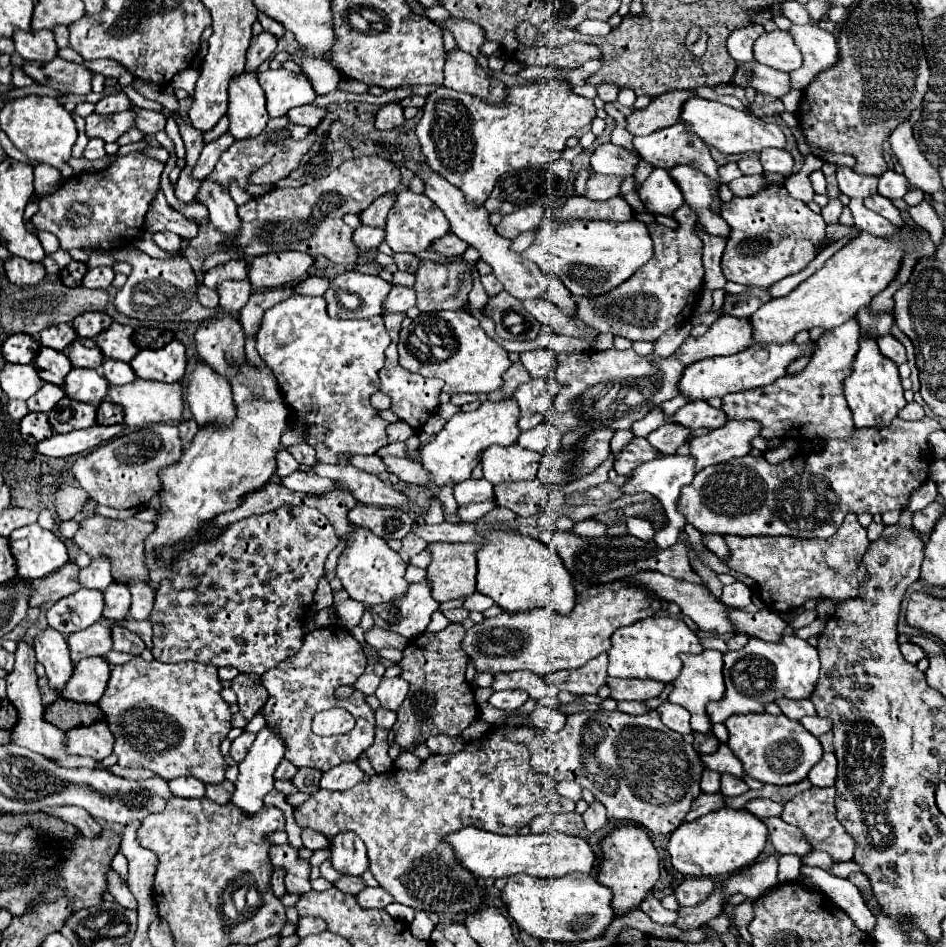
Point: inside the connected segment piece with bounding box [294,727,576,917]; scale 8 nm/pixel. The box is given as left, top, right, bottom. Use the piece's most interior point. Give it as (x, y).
(401, 817)

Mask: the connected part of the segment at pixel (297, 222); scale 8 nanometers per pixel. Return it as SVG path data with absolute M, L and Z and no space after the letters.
M358 157L344 161L338 169L328 173L324 179L314 179L308 185L302 185L298 189L272 189L266 195L250 199L246 205L238 207L238 215L242 217L242 229L238 229L238 245L246 249L246 257L266 255L272 251L302 251L312 257L324 255L330 263L348 265L358 259L358 249L352 241L352 227L346 227L342 217L346 213L362 213L372 201L382 197L388 191L394 191L400 185L400 169L382 159L382 157Z

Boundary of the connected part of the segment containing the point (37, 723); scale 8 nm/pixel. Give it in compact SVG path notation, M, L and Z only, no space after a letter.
M18 641L18 651L16 651L16 665L14 671L6 677L8 681L8 701L16 707L18 711L18 723L10 729L10 743L12 745L22 745L34 753L40 753L44 757L48 757L50 761L54 761L56 765L62 767L98 767L98 763L94 759L88 757L70 757L65 752L66 735L64 731L60 731L54 725L48 725L46 721L42 721L42 713L44 713L44 705L38 693L38 675L34 671L36 665L36 657L34 657L34 649L30 645L26 645L24 641Z

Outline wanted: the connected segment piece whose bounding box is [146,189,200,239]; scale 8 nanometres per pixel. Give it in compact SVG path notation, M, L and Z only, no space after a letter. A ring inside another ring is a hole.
M160 189L158 195L154 197L150 211L146 213L146 229L150 233L158 233L158 231L172 231L178 233L184 239L194 239L200 225L196 221L186 219L180 211L174 211L164 197L163 191Z

